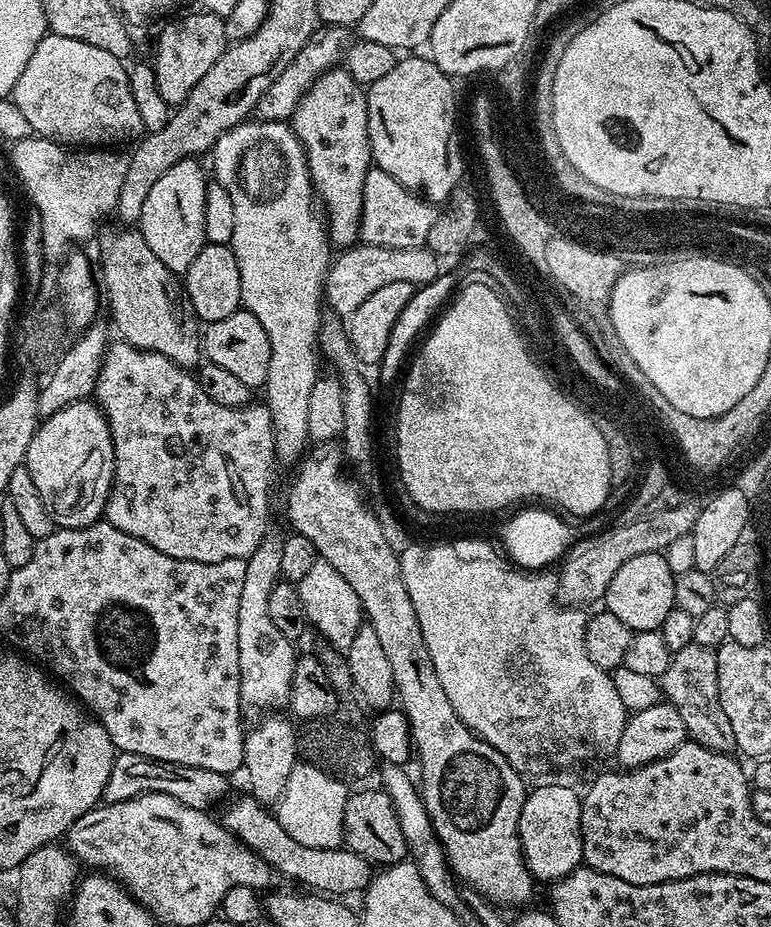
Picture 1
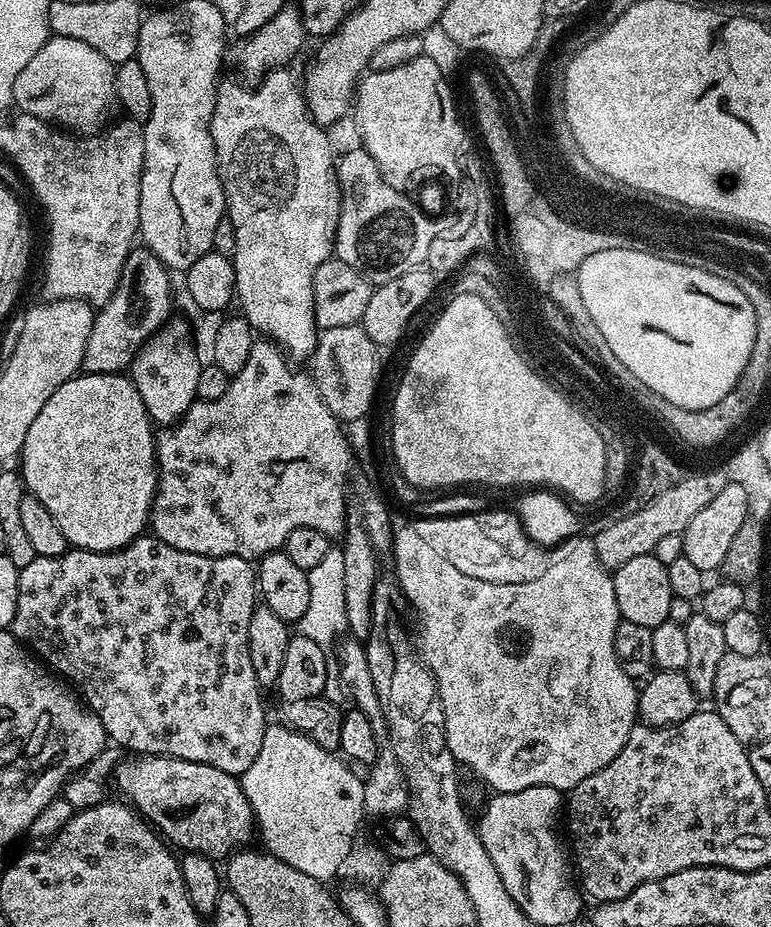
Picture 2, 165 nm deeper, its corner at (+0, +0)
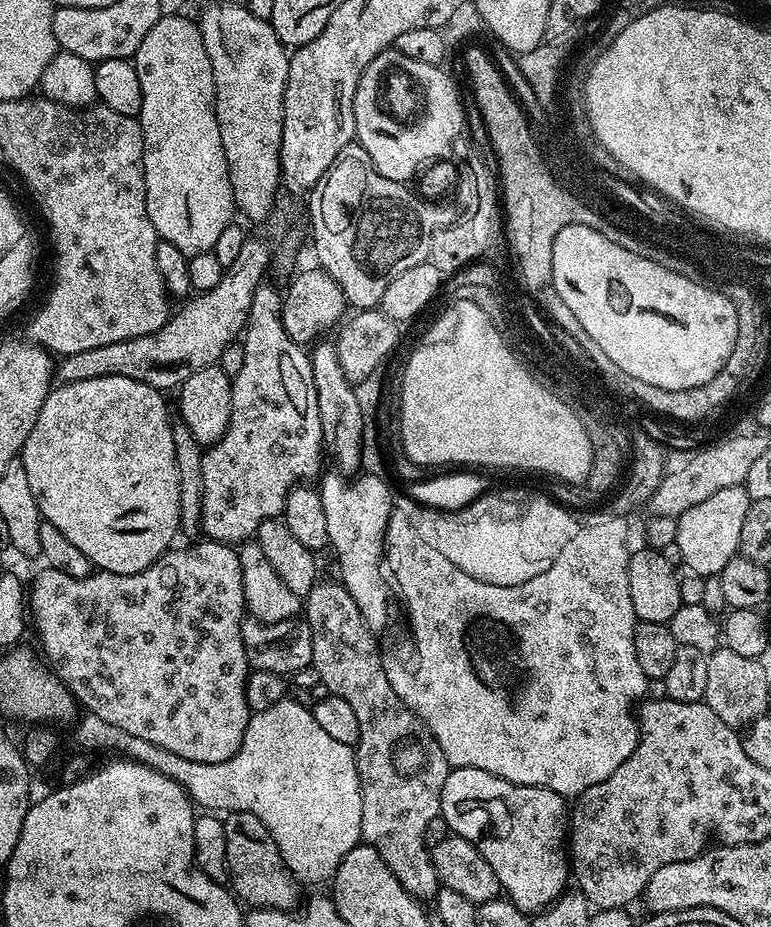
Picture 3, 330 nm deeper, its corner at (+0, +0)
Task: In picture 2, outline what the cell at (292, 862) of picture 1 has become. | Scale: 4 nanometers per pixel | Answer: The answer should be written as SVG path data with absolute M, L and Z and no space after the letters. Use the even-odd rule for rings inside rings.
M138 754L121 759L113 772L113 783L144 819L173 846L181 851L199 852L213 860L227 859L245 847L255 835L253 808L240 786L239 779L205 763L186 762L168 756Z

